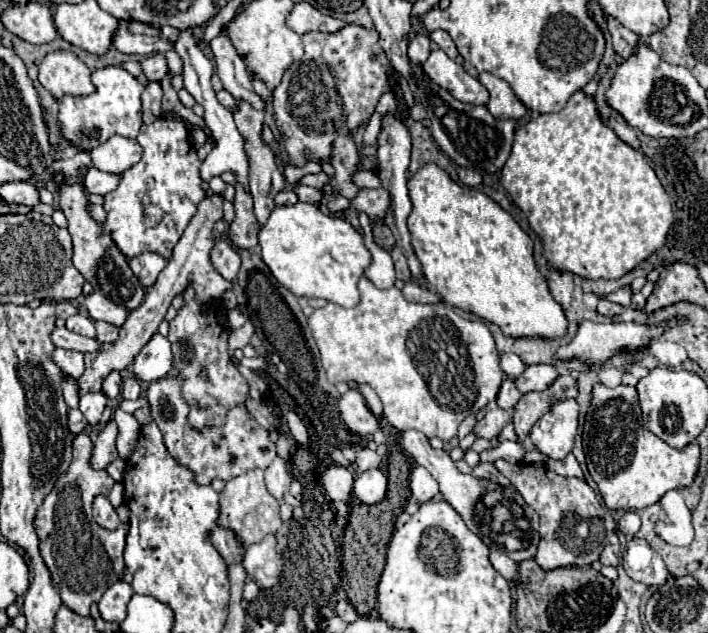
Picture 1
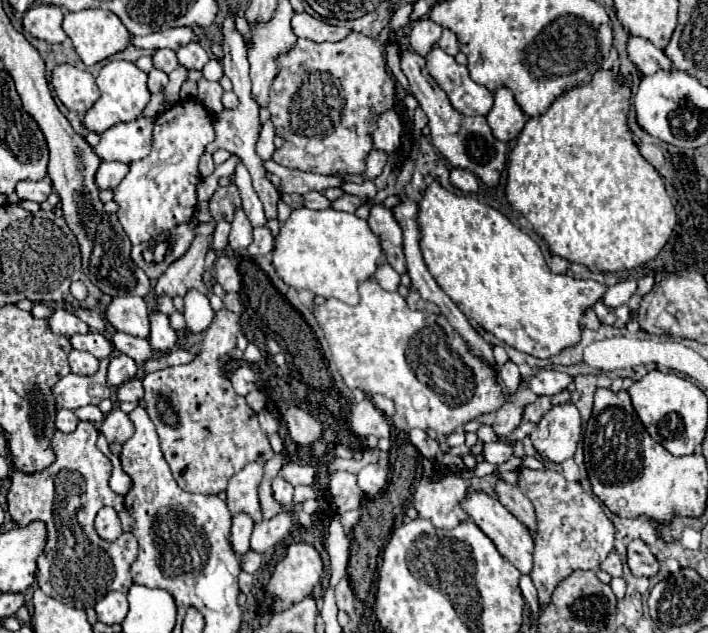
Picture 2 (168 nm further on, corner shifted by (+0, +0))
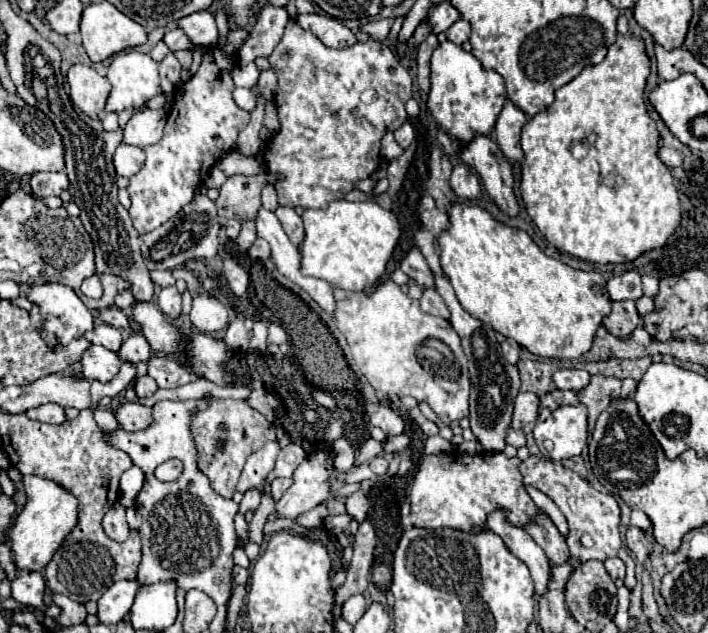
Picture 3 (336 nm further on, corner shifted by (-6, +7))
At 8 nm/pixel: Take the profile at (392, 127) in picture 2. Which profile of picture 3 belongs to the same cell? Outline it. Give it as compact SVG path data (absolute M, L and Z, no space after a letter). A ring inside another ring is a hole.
M406 121L402 127L398 127L398 129L394 131L394 139L396 139L396 143L398 143L402 149L406 149L406 147L412 143L412 139L414 139L414 129L412 129L412 125Z

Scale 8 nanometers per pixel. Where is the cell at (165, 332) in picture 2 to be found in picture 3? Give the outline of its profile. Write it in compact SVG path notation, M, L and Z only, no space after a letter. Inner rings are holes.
M164 287L164 289L160 289L160 293L158 293L158 307L170 319L178 319L180 317L182 301L180 301L180 293L176 291L176 287Z

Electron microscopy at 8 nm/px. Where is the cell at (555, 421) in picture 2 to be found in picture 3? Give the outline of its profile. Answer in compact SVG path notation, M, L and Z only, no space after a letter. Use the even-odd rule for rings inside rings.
M578 403L554 409L544 423L536 423L534 439L540 453L548 459L562 461L580 455L588 441L586 407Z

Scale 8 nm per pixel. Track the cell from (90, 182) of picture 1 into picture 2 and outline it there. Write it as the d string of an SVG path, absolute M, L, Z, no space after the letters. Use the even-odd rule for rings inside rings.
M102 162L98 172L96 172L98 188L100 190L104 190L104 188L112 188L114 190L124 180L128 170L130 170L130 166L124 164L124 162Z

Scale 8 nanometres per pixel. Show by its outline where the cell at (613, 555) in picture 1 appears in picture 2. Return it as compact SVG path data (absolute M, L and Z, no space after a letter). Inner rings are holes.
M616 552L608 554L608 558L606 558L606 560L600 564L600 570L608 572L612 578L622 576L622 562L620 562L620 556L618 556Z

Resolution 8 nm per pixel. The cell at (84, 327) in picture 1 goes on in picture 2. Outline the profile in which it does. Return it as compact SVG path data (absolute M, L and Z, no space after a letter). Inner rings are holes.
M64 308L52 310L52 314L48 316L48 326L54 334L60 334L66 338L70 338L74 334L86 334L88 332L88 324Z

